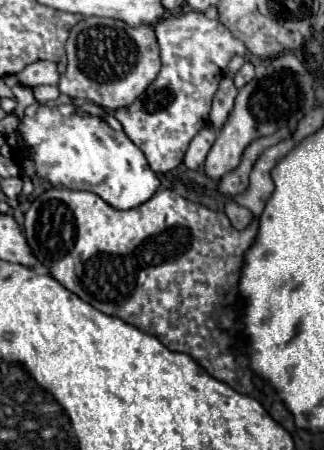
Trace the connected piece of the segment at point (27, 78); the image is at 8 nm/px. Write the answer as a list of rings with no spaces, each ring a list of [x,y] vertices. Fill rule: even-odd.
[[[34,62],[34,64],[28,64],[20,74],[18,74],[18,80],[20,84],[24,86],[30,86],[30,88],[36,88],[36,86],[42,86],[42,84],[52,84],[56,86],[58,84],[58,70],[56,70],[56,64],[54,62]]]

